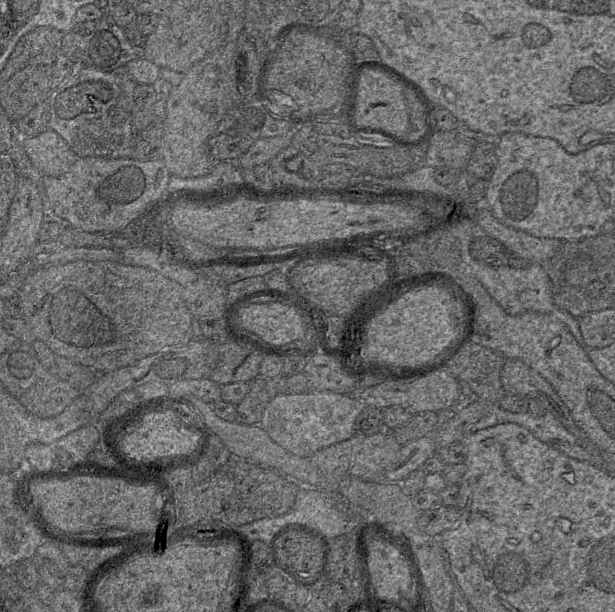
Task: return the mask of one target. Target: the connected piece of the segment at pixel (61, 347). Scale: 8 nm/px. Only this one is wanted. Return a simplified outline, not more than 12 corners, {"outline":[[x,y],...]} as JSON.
{"outline":[[80,260],[21,285],[54,353],[105,373],[194,339],[181,284]]}

